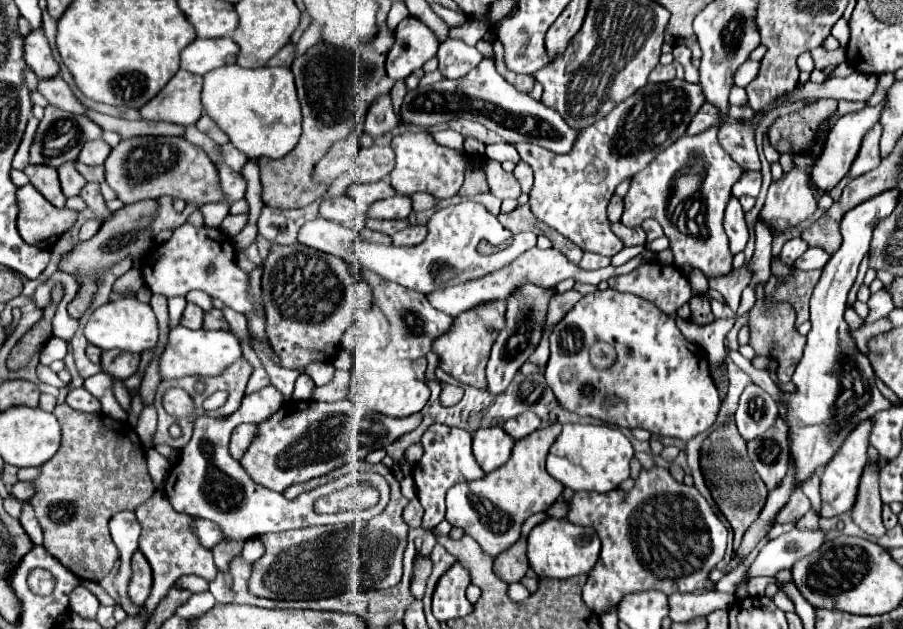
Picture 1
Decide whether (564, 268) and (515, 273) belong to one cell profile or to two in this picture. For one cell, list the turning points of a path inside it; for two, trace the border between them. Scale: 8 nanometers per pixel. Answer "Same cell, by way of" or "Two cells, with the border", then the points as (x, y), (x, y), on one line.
Same cell, by way of (562, 266)

